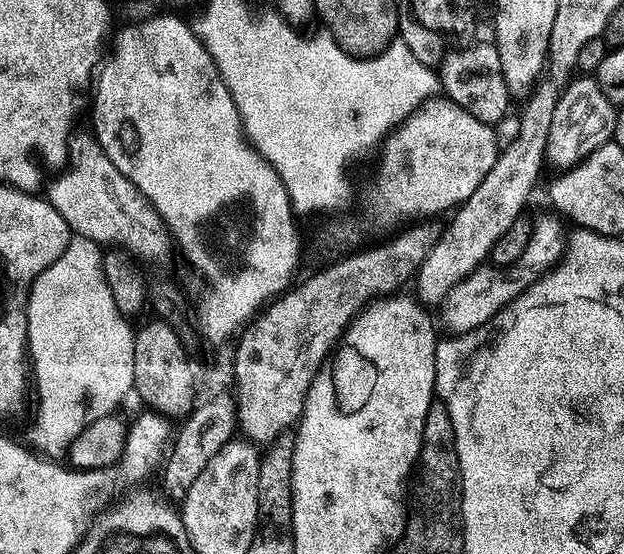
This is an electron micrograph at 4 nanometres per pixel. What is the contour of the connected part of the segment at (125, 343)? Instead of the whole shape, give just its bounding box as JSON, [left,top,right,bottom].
[27,235,135,459]

